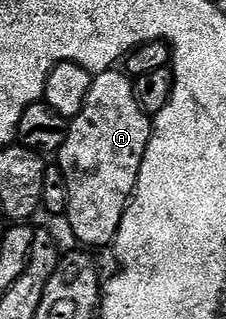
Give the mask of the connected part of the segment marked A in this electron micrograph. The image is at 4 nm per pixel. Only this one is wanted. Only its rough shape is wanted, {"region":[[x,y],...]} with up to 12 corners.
{"region":[[124,70],[96,72],[55,155],[69,227],[116,240],[153,135]]}

